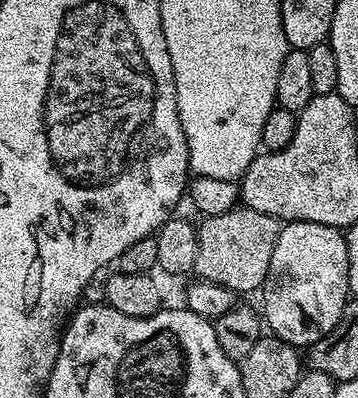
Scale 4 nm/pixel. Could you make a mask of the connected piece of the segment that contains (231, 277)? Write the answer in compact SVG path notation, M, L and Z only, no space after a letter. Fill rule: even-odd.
M235 208L220 216L203 217L201 221L197 223L194 274L203 282L220 284L235 292L257 291L268 276L268 264L272 264L272 248L276 248L280 229L278 219L264 212Z

